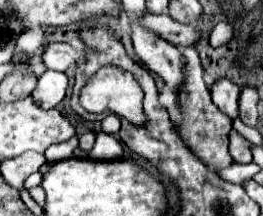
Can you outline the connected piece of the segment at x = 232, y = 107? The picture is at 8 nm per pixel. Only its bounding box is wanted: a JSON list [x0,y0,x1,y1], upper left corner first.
[210,78,240,118]

